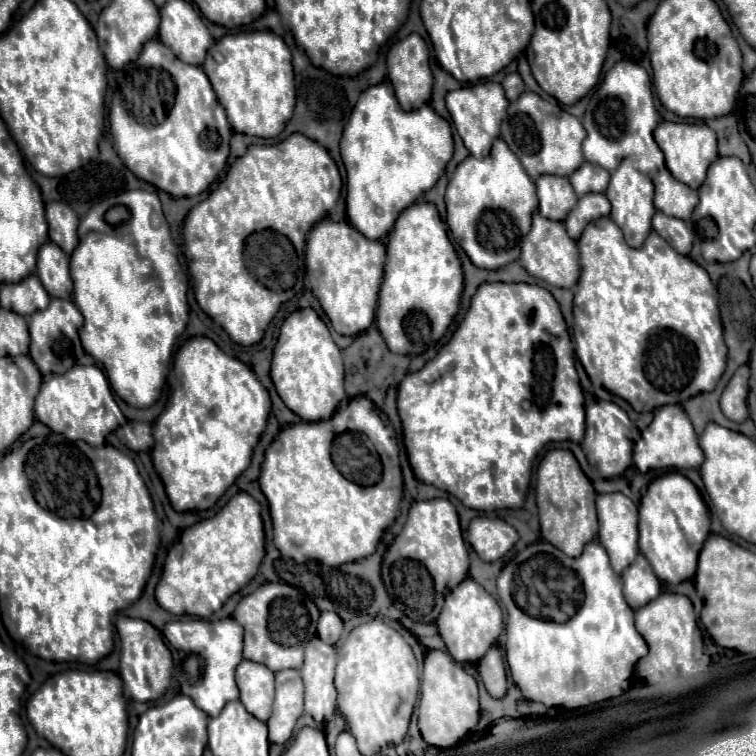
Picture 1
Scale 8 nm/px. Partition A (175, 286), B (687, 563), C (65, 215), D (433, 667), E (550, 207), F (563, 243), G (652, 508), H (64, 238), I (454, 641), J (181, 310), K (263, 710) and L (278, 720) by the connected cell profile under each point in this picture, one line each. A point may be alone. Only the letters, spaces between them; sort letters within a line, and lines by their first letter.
A J
B G
C H
D
E
F
I
K
L

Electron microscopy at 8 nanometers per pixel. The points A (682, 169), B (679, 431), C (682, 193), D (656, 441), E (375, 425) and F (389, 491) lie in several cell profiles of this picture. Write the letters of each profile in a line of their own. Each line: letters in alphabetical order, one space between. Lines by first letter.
A
B D
C
E F

